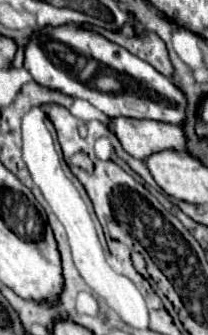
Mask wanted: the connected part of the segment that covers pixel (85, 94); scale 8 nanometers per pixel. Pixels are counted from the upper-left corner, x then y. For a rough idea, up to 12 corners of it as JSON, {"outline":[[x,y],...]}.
{"outline":[[44,27],[24,67],[112,119],[186,123],[172,79],[94,31]]}

